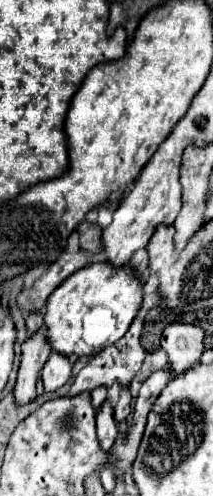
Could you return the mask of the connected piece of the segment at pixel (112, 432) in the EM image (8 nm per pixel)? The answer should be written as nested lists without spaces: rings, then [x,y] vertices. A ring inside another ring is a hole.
[[[105,401],[97,413],[97,437],[101,437],[101,445],[113,447],[117,435],[119,431],[117,431],[117,423],[113,417],[113,407],[109,405],[109,401]]]

